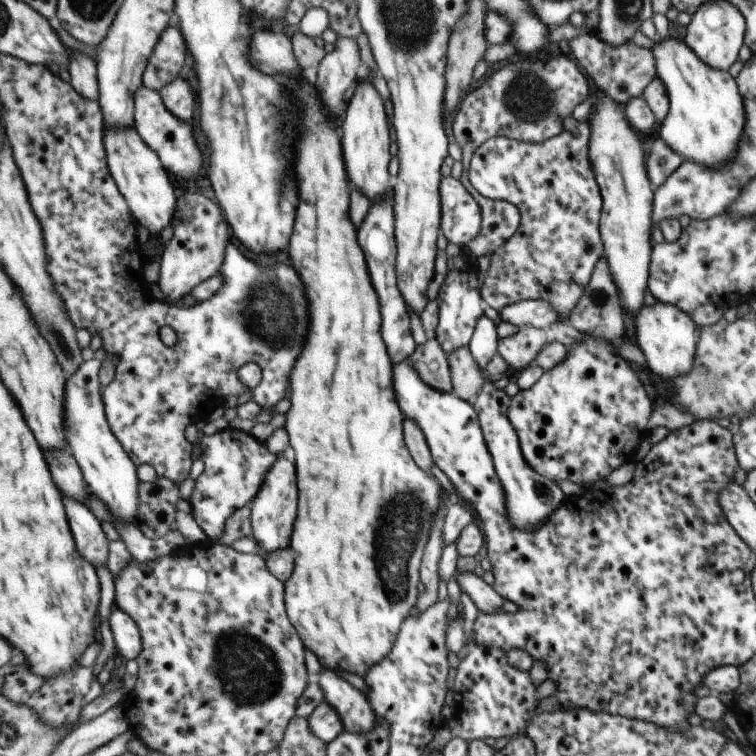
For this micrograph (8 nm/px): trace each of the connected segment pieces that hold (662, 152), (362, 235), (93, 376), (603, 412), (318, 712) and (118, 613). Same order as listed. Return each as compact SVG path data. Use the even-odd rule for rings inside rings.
M657 136L647 156L647 178L651 180L651 184L661 186L681 164L683 164L683 156L679 156L671 146L667 146Z
M393 196L387 202L373 202L367 216L359 226L359 246L363 246L363 254L367 254L367 270L371 270L371 282L375 282L375 294L379 294L379 302L383 302L383 342L387 342L387 354L391 354L391 362L407 360L415 350L411 332L409 332L409 316L407 302L399 290L399 280L395 284L395 254L397 244L393 242L395 234L395 214L393 214Z
M89 360L83 362L77 374L69 376L67 382L67 440L69 440L69 450L77 458L85 480L95 496L99 496L117 518L125 522L133 522L141 510L141 500L139 500L139 466L127 454L127 448L123 442L115 436L111 430L111 422L107 418L107 402L105 402L105 388L101 384L101 370L107 360Z
M585 336L583 342L569 346L563 362L547 370L529 390L519 390L519 394L509 402L507 418L519 436L525 462L539 476L553 482L571 480L579 486L601 480L617 470L637 446L645 422L651 416L651 402L627 360L615 352L615 342L597 340L595 336Z
M325 700L311 712L311 716L307 718L307 722L309 722L311 734L317 736L319 740L323 740L325 744L333 742L345 730L343 722L341 722L341 716Z
M117 608L115 612L111 612L109 624L113 630L117 652L121 656L125 656L127 660L137 660L145 650L143 630L139 628L137 620L131 614L127 614L125 610Z

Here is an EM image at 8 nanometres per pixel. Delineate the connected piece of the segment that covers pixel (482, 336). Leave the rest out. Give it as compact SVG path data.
M485 316L479 318L477 326L475 326L475 332L469 340L469 350L471 350L471 356L475 358L477 366L481 368L481 374L485 376L485 368L487 364L491 362L491 358L497 354L497 346L499 346L499 338L495 334L495 328L497 324L493 324L491 320L487 320Z

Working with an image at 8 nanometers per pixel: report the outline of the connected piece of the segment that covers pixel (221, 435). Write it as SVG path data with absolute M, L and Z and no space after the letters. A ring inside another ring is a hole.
M225 428L215 436L201 436L199 442L203 450L201 460L205 462L205 470L195 480L195 490L189 496L189 502L193 504L193 516L199 522L199 528L205 532L207 540L219 542L227 532L229 518L237 510L243 510L255 502L263 490L267 474L273 470L279 458L259 438L243 430Z

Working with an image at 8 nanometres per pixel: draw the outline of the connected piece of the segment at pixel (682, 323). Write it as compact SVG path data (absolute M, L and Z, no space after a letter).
M655 302L651 306L643 306L635 316L635 340L647 358L647 366L651 374L657 374L665 380L689 374L695 364L695 350L697 350L697 334L695 322L691 316L677 306Z

